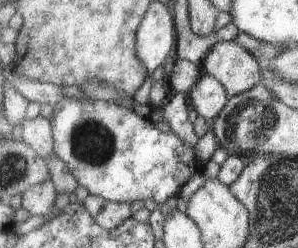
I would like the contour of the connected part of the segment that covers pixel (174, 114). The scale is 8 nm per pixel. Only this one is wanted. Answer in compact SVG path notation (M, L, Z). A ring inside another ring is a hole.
M176 93L160 108L164 110L162 112L164 121L172 126L172 132L185 140L186 144L195 146L200 137L196 134L194 123L190 122L187 95L187 93Z

